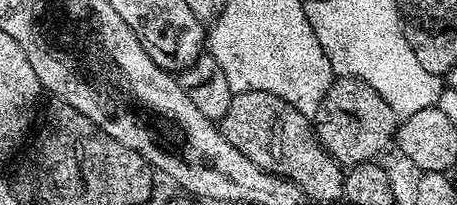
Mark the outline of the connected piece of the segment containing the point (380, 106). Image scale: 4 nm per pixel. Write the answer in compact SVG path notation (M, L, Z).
M336 76L332 80L322 112L327 113L327 125L331 129L318 130L319 140L340 166L352 167L363 162L374 162L378 153L392 144L397 132L397 114L385 99L369 83L356 77Z

